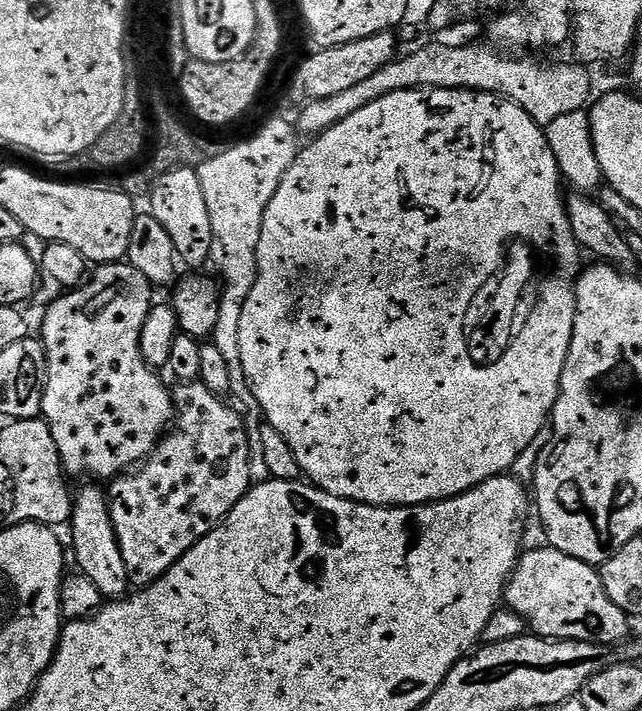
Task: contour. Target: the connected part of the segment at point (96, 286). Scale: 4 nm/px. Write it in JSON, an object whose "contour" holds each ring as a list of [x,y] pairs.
{"contour":[[[117,262],[99,265],[79,288],[73,288],[57,295],[55,302],[47,305],[45,312],[48,313],[45,314],[44,325],[41,326],[40,333],[38,333],[38,339],[44,345],[44,353],[46,354],[46,382],[44,383],[44,393],[42,394],[40,416],[50,426],[50,434],[54,434],[54,442],[58,446],[60,463],[63,464],[64,471],[69,477],[93,476],[96,479],[93,481],[108,482],[121,474],[127,473],[133,466],[147,460],[149,454],[155,450],[160,437],[168,431],[174,419],[173,393],[170,388],[168,392],[167,386],[156,377],[159,376],[157,369],[150,367],[144,361],[144,355],[140,349],[142,326],[146,324],[146,318],[150,314],[152,307],[154,307],[152,292],[154,293],[154,285],[148,281],[146,274],[141,274],[140,271],[134,270],[134,266],[130,263]]]}

